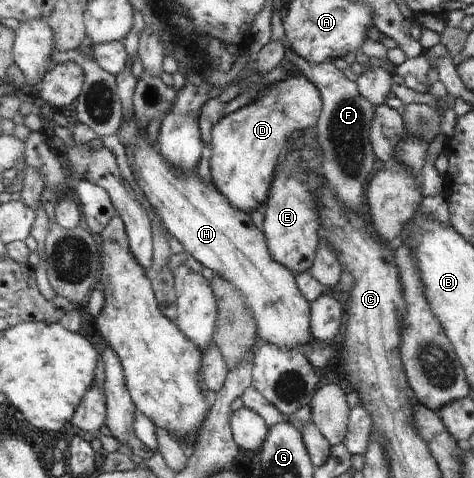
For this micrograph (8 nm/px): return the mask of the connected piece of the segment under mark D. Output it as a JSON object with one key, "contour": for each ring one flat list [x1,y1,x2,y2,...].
{"contour":[[297,72,287,73,282,79,267,85,263,88,260,96,256,96,253,100,252,104,238,108,235,112,220,118,212,126,210,138,206,141,207,146,210,146,207,158,212,184,234,208,238,208,246,214,256,210,266,200,274,170,289,141,300,132,312,130,321,112,321,99,318,90]]}

